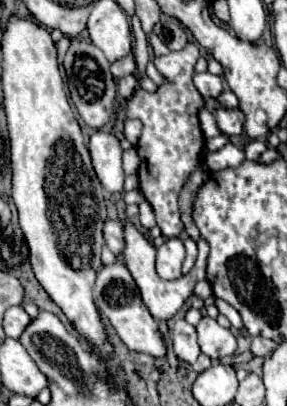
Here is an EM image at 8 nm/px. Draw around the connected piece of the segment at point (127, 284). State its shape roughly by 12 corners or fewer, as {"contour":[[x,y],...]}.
{"contour":[[123,262],[103,266],[95,304],[129,350],[167,354]]}

